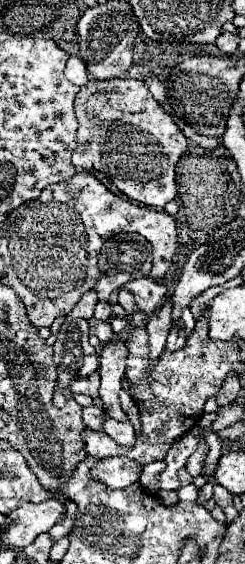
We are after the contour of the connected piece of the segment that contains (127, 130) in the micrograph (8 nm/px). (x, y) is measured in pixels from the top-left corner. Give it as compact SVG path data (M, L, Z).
M91 79L75 97L75 113L79 129L73 165L79 171L105 173L123 195L147 207L163 209L175 199L175 165L187 149L187 139L179 127L169 127L173 119L153 99L143 81Z

